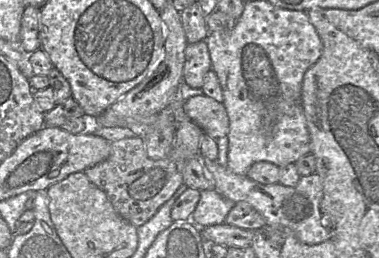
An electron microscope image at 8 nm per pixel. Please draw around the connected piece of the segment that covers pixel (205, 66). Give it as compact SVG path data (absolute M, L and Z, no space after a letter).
M206 40L187 43L183 82L192 88L202 88L207 72L211 69L211 59Z

